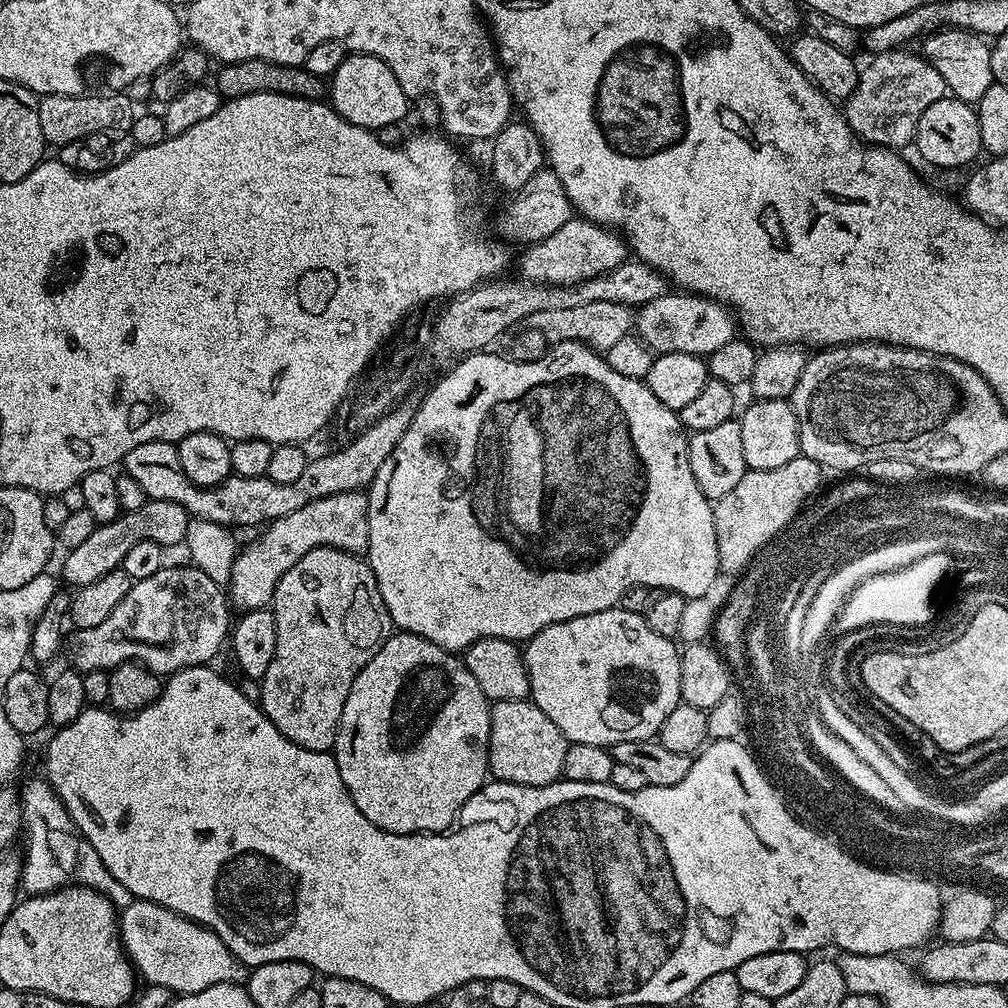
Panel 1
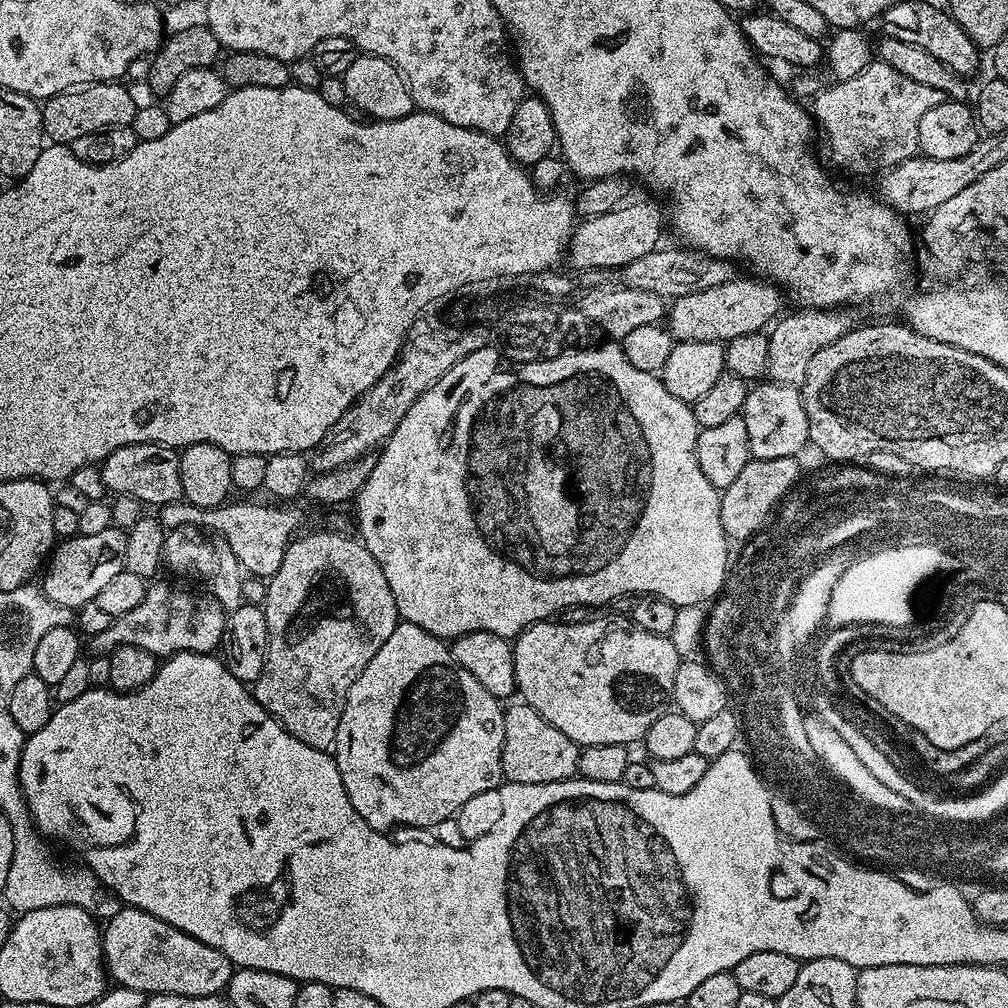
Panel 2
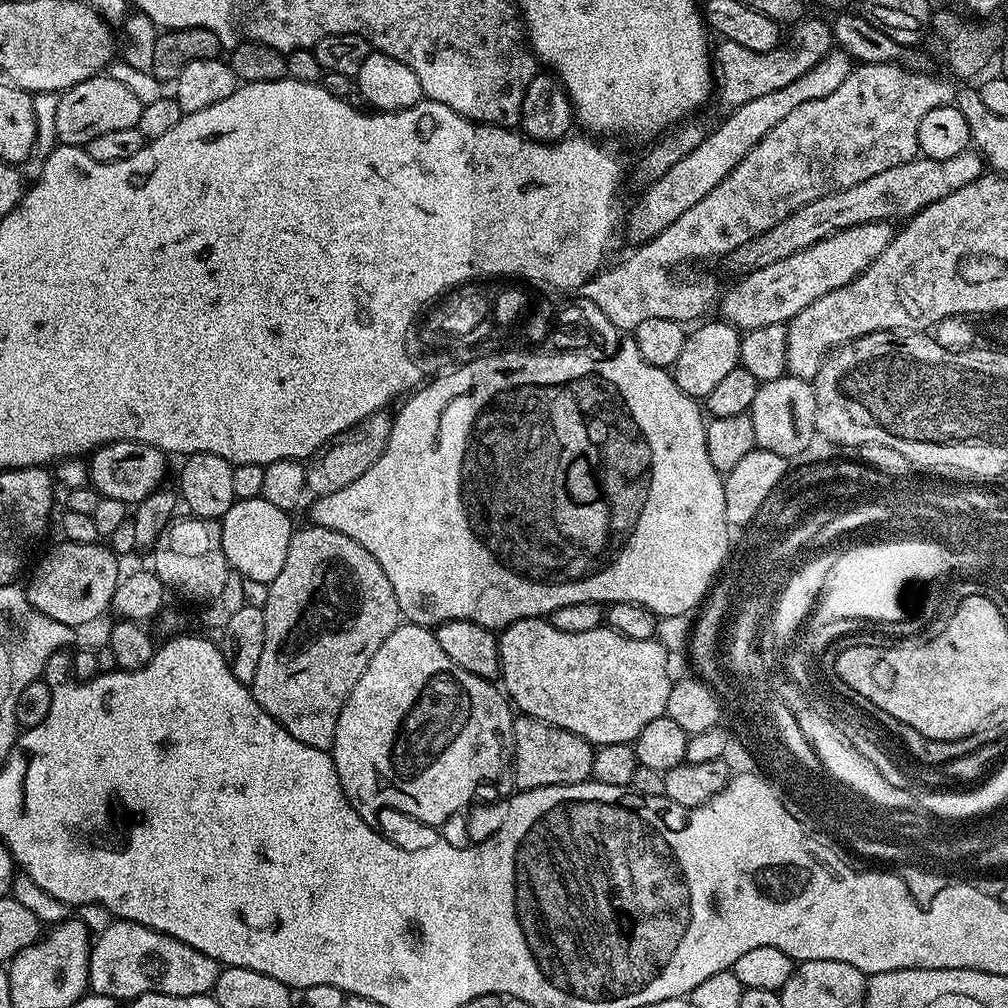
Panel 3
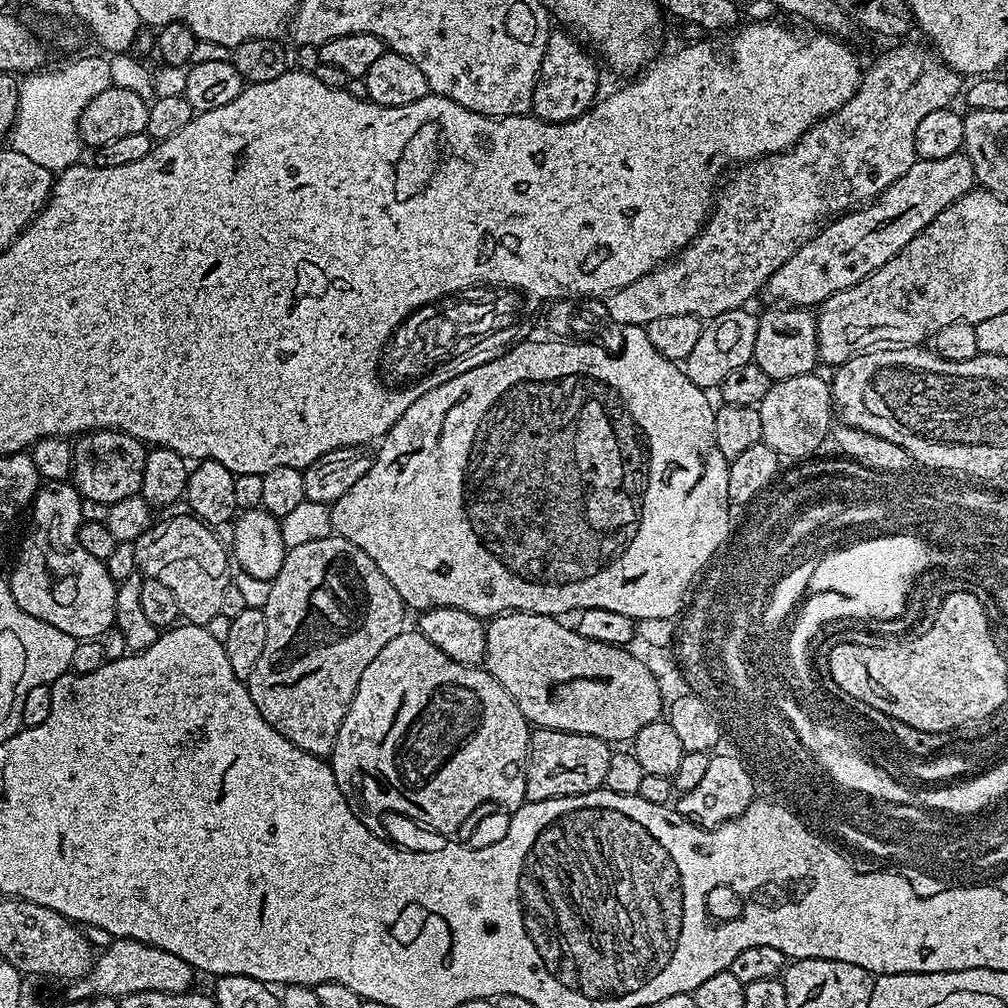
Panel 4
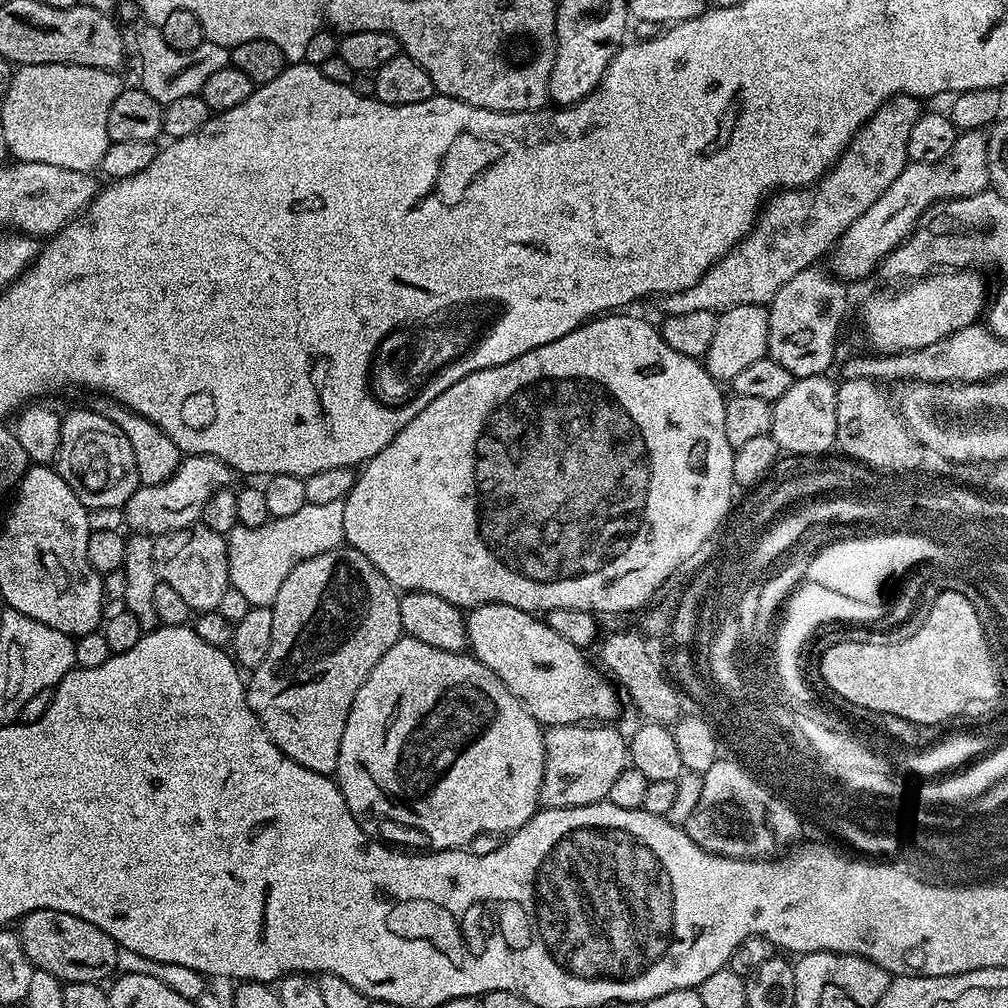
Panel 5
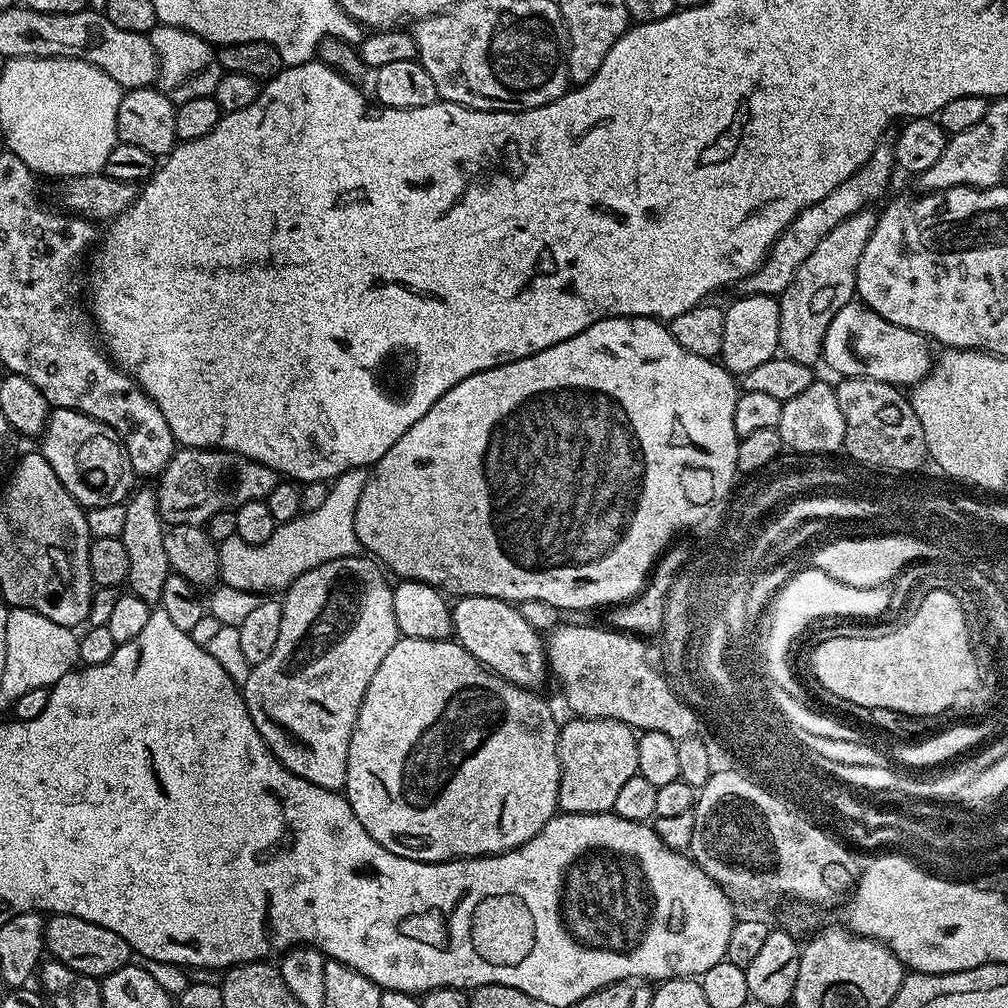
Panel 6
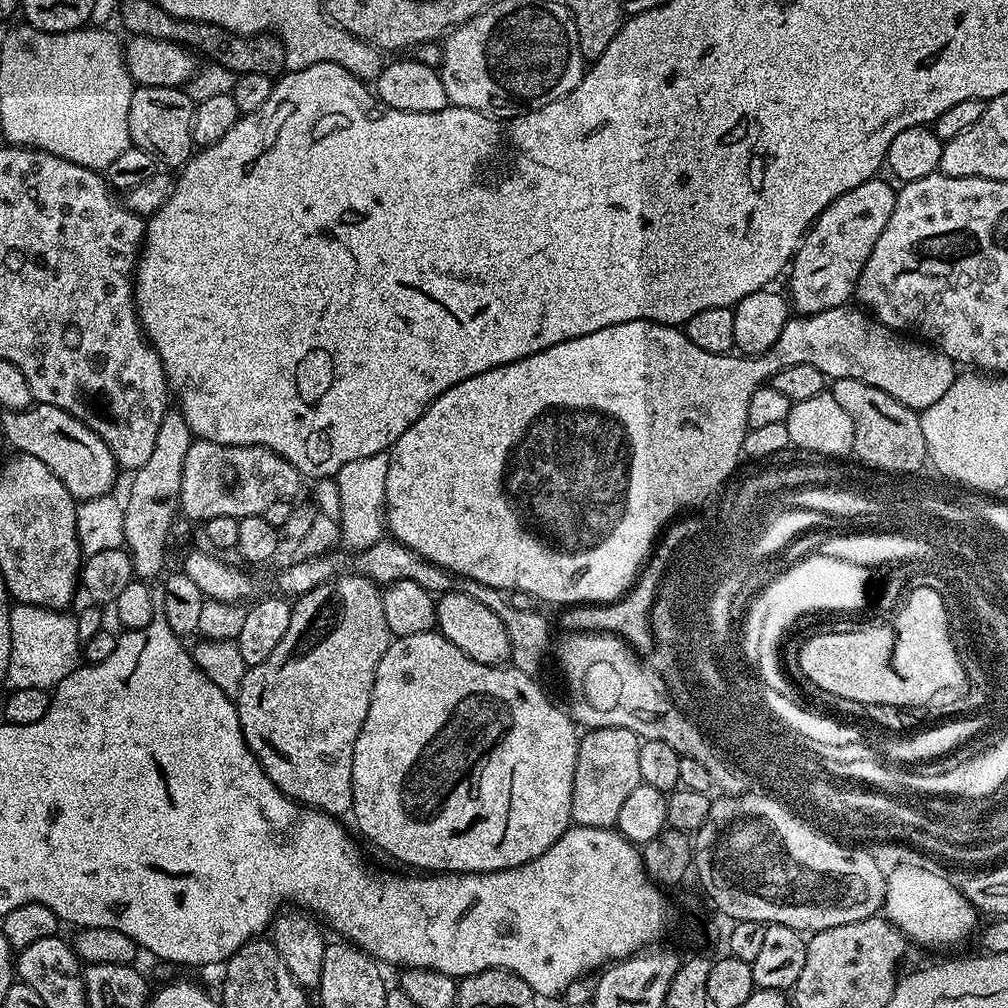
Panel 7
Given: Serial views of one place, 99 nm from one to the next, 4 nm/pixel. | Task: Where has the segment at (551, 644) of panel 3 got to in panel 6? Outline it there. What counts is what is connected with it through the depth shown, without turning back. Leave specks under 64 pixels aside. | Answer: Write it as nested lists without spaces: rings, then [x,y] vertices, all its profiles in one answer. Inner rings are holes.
[[[461,596],[455,603],[451,609],[456,643],[503,680],[509,680],[520,688],[540,690],[544,679],[547,681],[550,676],[546,640],[522,618],[522,614],[518,614],[516,604],[485,596]]]

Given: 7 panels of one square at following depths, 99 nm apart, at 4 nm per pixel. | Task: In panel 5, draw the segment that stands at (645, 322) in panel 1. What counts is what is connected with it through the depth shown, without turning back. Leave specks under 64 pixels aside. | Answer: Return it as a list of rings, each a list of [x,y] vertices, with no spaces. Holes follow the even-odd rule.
[[[983,131],[960,132],[950,154],[938,162],[922,162],[904,165],[902,174],[884,191],[882,198],[858,218],[840,235],[830,253],[833,277],[841,281],[864,280],[879,269],[880,263],[897,248],[920,223],[922,214],[930,206],[943,200],[970,198],[979,192],[989,191],[988,182],[988,138]]]

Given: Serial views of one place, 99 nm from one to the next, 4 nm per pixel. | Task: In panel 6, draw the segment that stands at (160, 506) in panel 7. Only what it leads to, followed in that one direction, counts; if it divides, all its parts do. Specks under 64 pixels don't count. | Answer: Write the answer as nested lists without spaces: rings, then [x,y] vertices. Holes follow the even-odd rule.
[[[150,487],[133,491],[130,499],[124,504],[126,523],[122,525],[120,541],[126,546],[126,555],[130,557],[130,574],[127,587],[131,595],[142,598],[150,606],[159,605],[162,598],[162,585],[170,574],[166,554],[164,533],[166,525],[160,517],[160,507],[156,501],[156,493]]]

